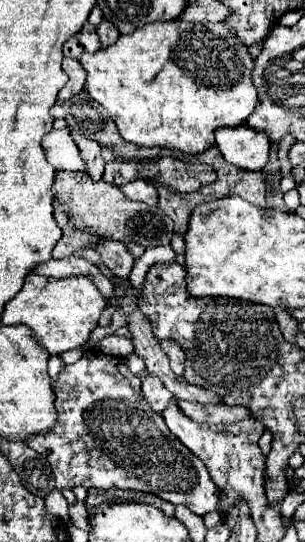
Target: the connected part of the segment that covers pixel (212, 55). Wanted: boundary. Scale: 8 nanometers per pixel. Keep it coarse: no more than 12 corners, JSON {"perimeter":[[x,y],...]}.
{"perimeter":[[223,22],[83,54],[123,140],[201,154],[257,106]]}

